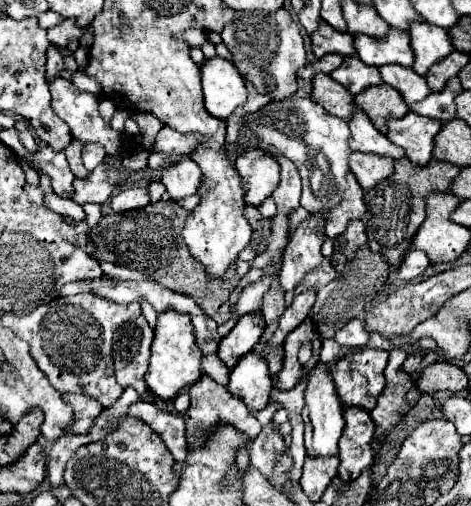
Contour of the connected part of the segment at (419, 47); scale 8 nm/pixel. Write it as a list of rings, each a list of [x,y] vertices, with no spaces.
[[[416,22],[410,28],[410,46],[414,50],[414,66],[412,70],[420,76],[454,52],[448,30],[434,26],[430,22]]]

